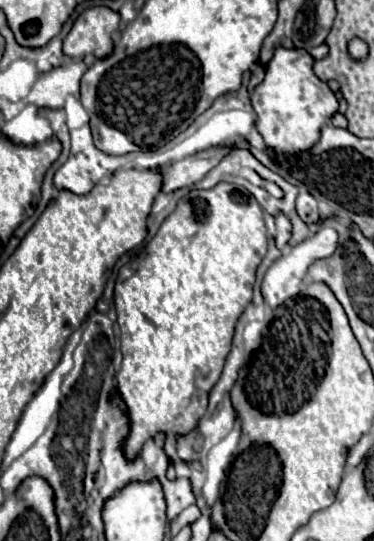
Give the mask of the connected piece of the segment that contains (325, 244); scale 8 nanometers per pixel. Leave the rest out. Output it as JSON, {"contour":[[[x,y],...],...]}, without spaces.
{"contour":[[[325,224],[325,226],[321,226],[311,238],[307,238],[305,242],[301,242],[301,244],[289,248],[289,250],[285,250],[285,254],[283,254],[277,262],[273,262],[273,264],[269,266],[269,270],[267,270],[265,278],[263,278],[261,294],[263,294],[265,304],[271,306],[271,308],[281,306],[281,304],[291,296],[291,292],[301,286],[307,268],[309,268],[317,258],[327,258],[329,254],[333,254],[335,248],[337,248],[337,230],[335,230],[333,226],[329,226],[329,224]]]}

